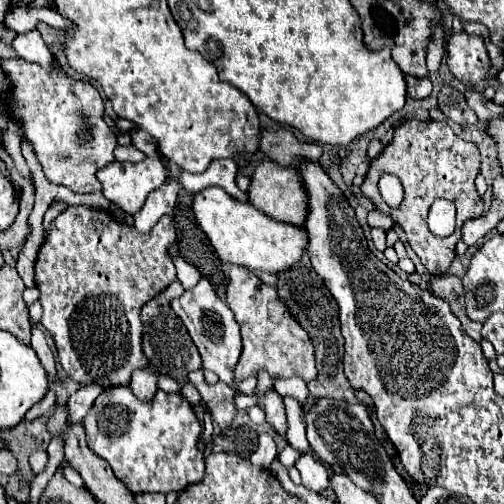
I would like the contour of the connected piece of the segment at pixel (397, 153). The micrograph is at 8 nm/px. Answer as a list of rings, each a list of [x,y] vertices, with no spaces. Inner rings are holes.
[[[406,121],[394,131],[394,141],[382,151],[382,155],[370,163],[370,171],[366,175],[366,181],[362,183],[362,193],[370,197],[376,203],[376,209],[386,213],[394,219],[406,233],[408,245],[414,249],[414,253],[420,257],[424,267],[432,275],[444,275],[454,261],[456,243],[462,239],[462,225],[468,219],[480,217],[484,213],[482,197],[478,195],[474,187],[474,179],[480,173],[480,151],[474,143],[468,143],[460,139],[450,125],[440,121]],[[384,173],[392,173],[400,179],[404,187],[404,201],[398,207],[386,205],[386,201],[380,197],[378,191],[378,179]],[[436,199],[448,199],[456,207],[456,231],[450,237],[434,237],[428,229],[426,217],[428,209]]]

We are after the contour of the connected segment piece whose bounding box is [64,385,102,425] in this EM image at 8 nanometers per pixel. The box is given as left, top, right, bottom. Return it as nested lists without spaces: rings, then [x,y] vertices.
[[[86,385],[86,387],[80,387],[76,393],[72,393],[64,405],[64,409],[68,411],[68,421],[72,425],[76,423],[82,423],[82,419],[86,417],[88,409],[92,407],[94,399],[102,393],[102,387],[100,385]]]

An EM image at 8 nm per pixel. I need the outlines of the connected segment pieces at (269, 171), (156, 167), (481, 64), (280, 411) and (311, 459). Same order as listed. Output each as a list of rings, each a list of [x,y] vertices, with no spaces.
[[[260,161],[250,177],[250,187],[248,187],[248,201],[260,209],[264,215],[284,221],[284,223],[294,223],[294,225],[304,225],[304,217],[308,213],[306,201],[304,201],[304,191],[300,187],[300,175],[294,171],[294,167],[282,167],[274,161]]]
[[[144,159],[140,163],[112,161],[98,171],[104,197],[130,215],[142,209],[148,193],[158,189],[164,177],[166,173],[158,159]]]
[[[452,31],[448,39],[444,39],[444,49],[448,53],[448,67],[456,79],[460,79],[468,87],[476,87],[478,83],[488,81],[492,63],[486,51],[486,45],[480,37],[468,33]]]
[[[276,391],[266,393],[266,395],[260,399],[260,407],[266,411],[268,423],[284,437],[284,433],[286,433],[286,413],[284,413],[282,397],[280,397]]]
[[[304,453],[298,461],[296,461],[296,467],[302,475],[302,485],[314,493],[322,493],[330,487],[330,477],[328,477],[328,471],[326,467],[316,461],[316,457],[312,453]]]

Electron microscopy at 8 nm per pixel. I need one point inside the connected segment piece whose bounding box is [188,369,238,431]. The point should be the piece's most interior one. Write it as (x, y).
(219, 398)

